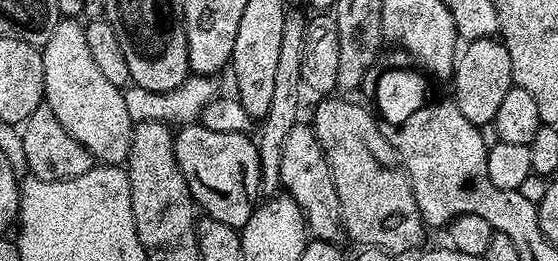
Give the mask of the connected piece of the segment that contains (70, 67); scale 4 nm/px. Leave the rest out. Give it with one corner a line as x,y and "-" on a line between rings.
60,17
57,28
53,28
53,36
41,47
43,52
43,67
45,68
45,84
43,96
45,104
61,120
61,128
73,136
73,140
85,147
91,153
92,159
103,164
123,164
127,161
133,123
125,108
123,90
109,84
105,76
97,68
93,55
89,53
89,43
85,41
84,23
79,18

